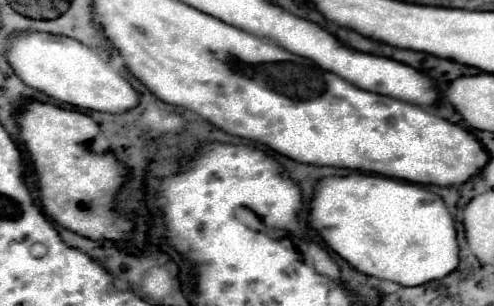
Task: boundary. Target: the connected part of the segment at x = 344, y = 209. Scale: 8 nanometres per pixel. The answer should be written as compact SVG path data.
M365 173L323 177L313 189L307 223L355 271L405 287L443 279L459 263L453 217L437 193L415 183Z

